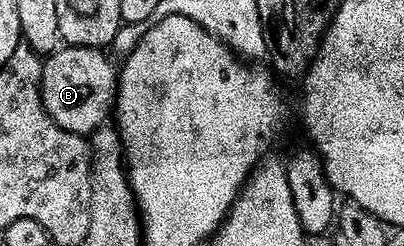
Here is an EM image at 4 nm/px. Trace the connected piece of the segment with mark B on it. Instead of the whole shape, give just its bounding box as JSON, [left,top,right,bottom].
[42,46,120,137]

